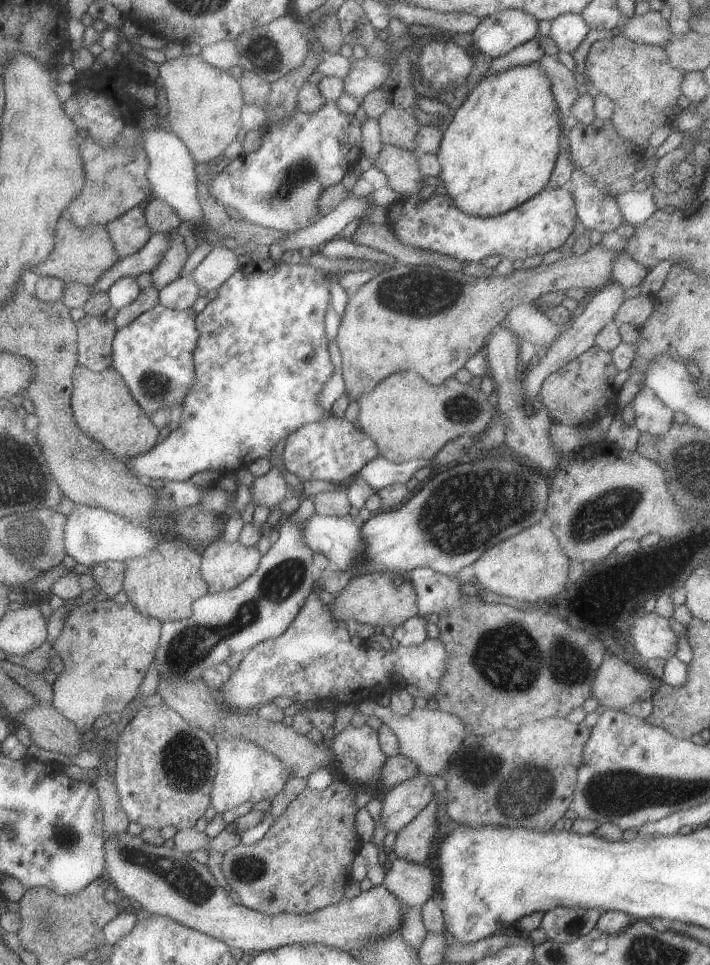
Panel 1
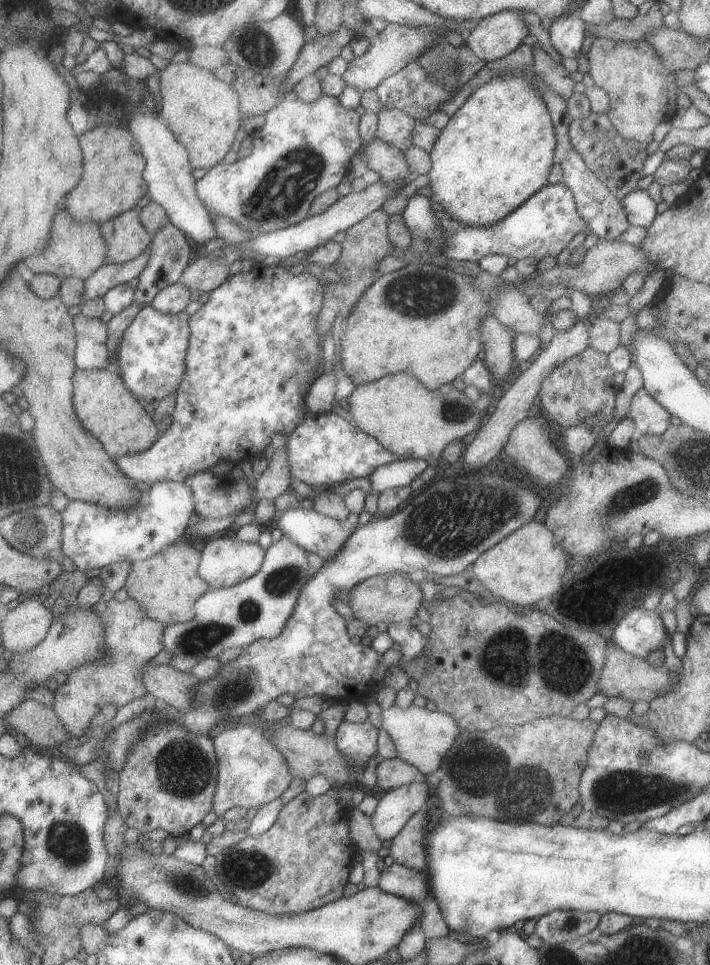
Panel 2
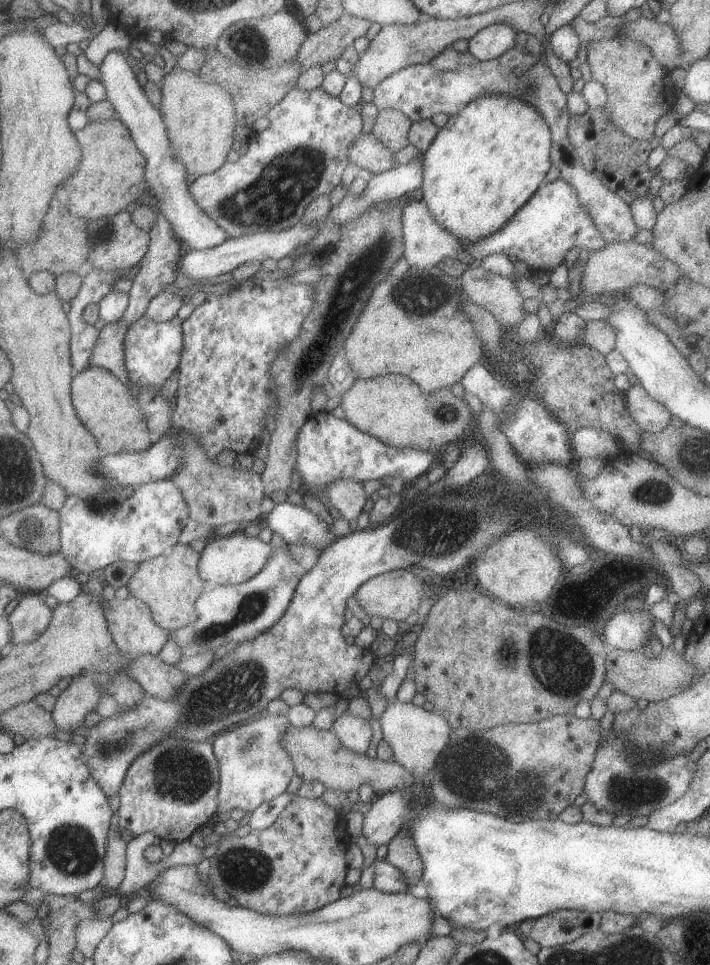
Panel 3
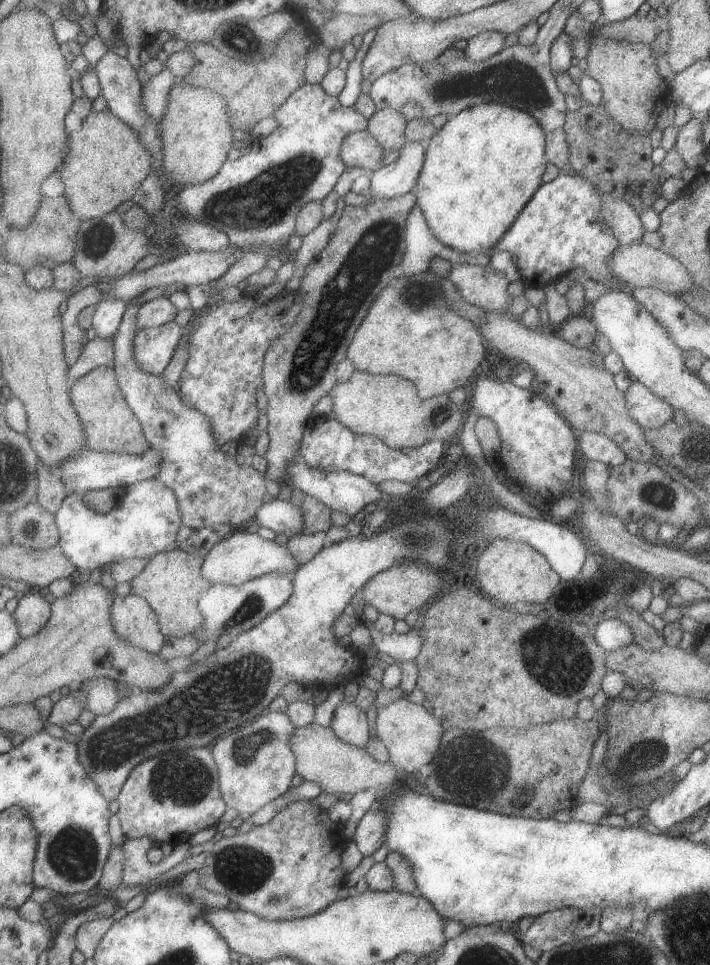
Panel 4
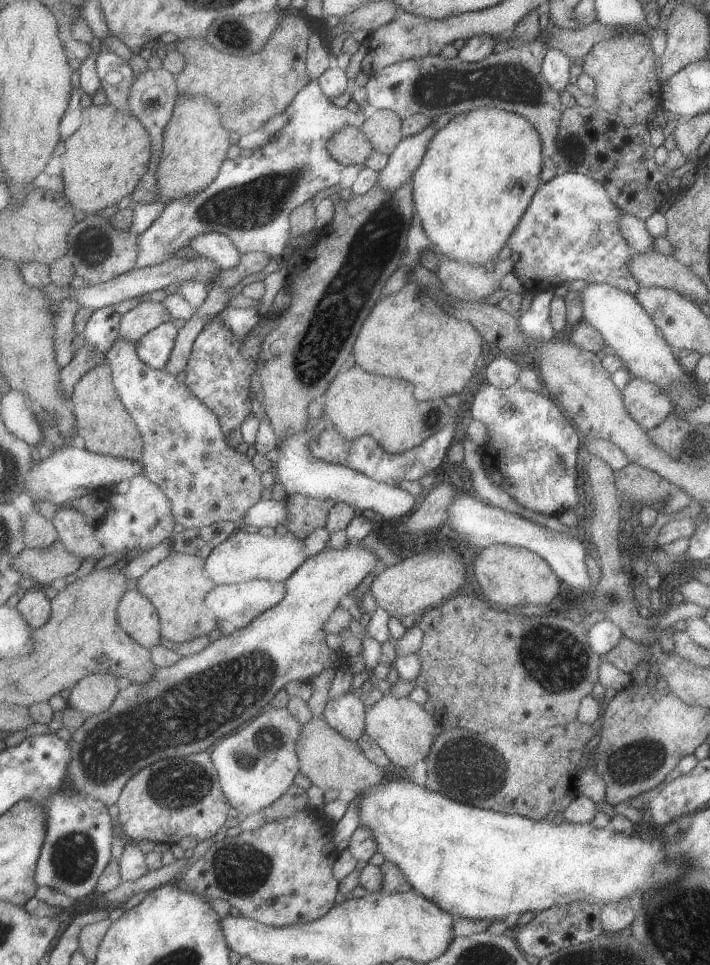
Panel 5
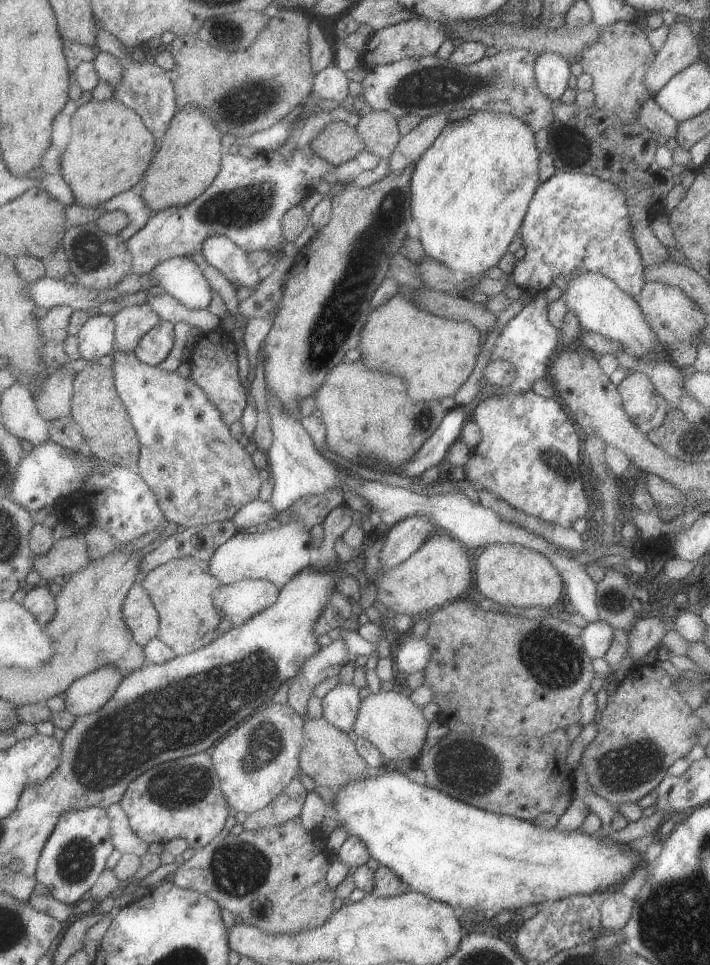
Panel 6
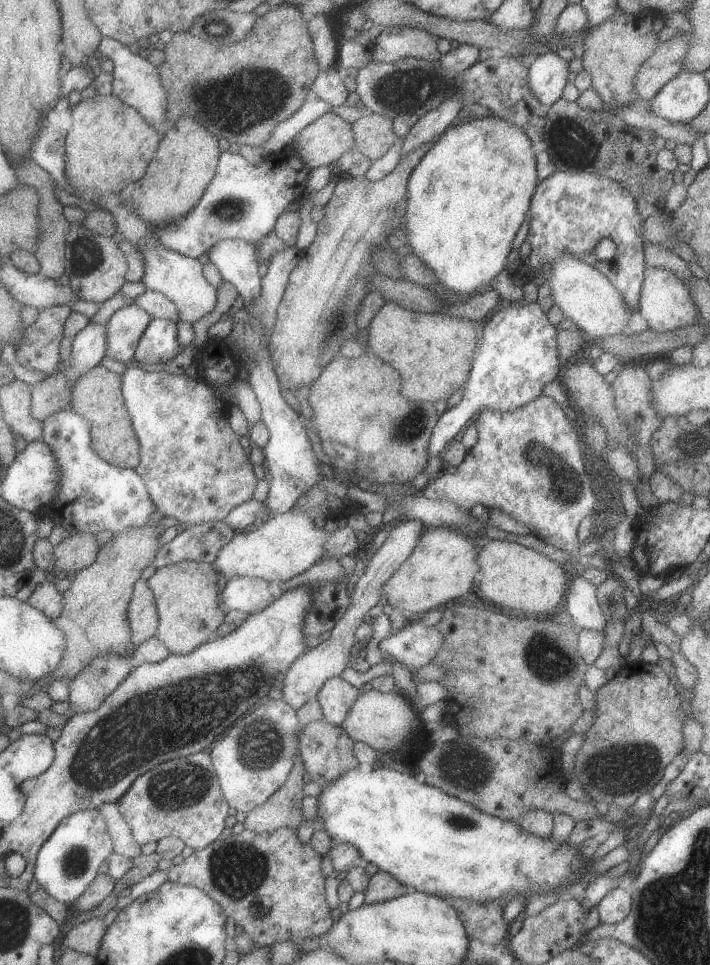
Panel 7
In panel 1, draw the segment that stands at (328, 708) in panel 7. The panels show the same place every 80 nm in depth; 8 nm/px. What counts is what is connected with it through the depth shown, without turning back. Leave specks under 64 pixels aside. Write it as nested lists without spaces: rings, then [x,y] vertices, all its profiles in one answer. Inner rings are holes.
[[[368,723],[358,728],[349,724],[335,735],[331,752],[337,772],[353,782],[378,786],[386,757],[379,748],[377,737],[376,728]]]

